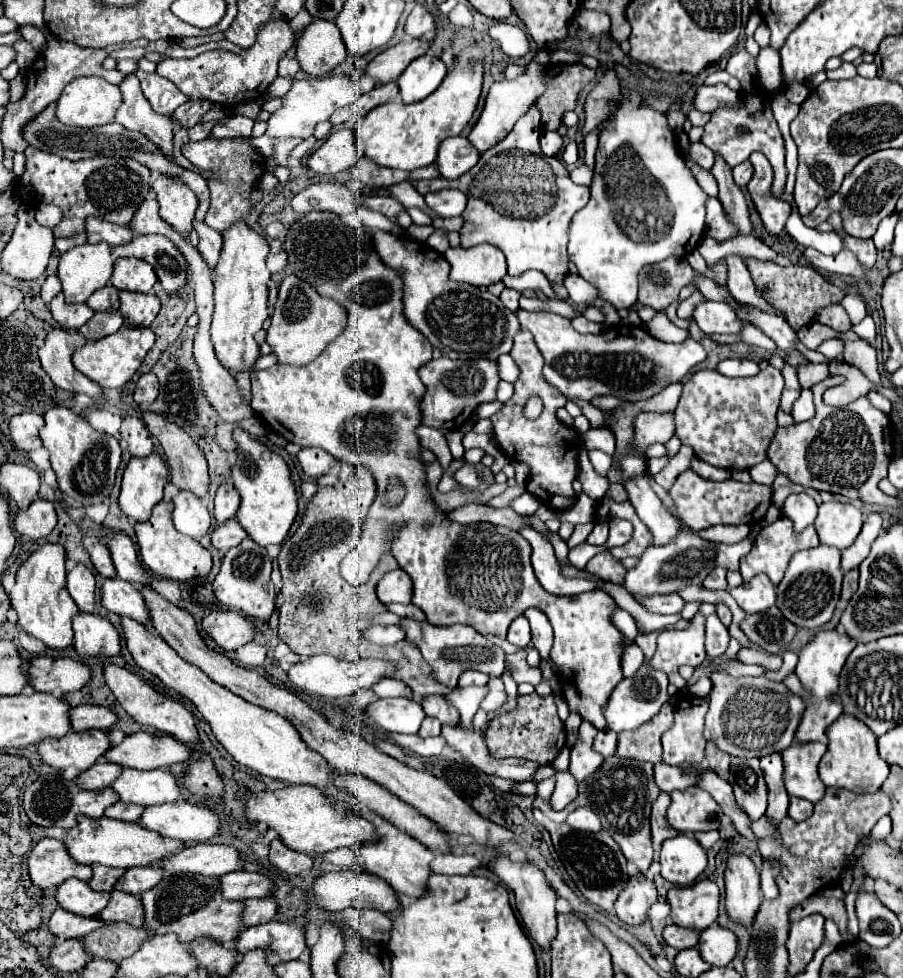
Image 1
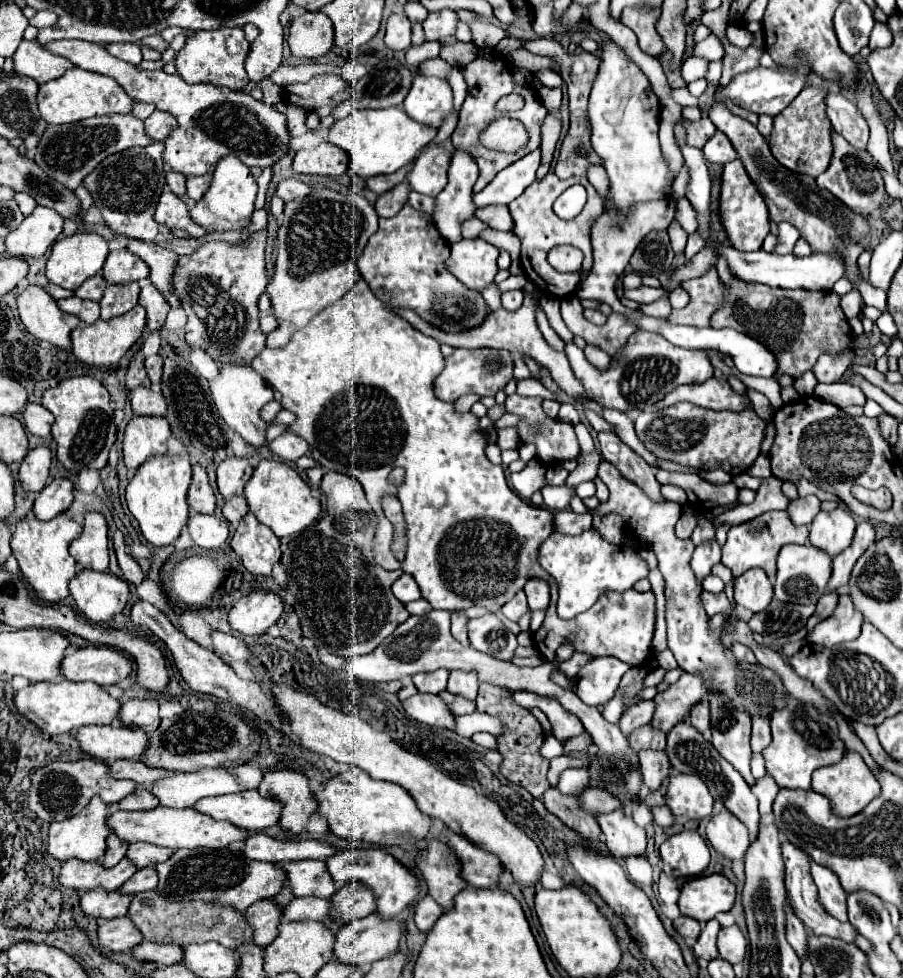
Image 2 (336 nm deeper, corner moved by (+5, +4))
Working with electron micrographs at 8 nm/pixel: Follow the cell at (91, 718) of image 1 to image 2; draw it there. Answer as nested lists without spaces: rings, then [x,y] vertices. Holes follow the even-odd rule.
[[[133,699],[121,705],[115,723],[125,727],[137,727],[151,735],[159,727],[159,705],[155,699]]]

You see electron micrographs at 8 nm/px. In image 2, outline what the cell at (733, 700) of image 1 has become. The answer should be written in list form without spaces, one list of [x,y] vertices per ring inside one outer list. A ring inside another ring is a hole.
[[[605,459],[597,467],[597,477],[609,487],[609,501],[599,505],[595,509],[597,517],[607,517],[611,513],[619,515],[623,519],[623,525],[627,533],[633,533],[643,545],[649,545],[649,549],[655,553],[659,561],[659,571],[665,579],[665,597],[667,597],[667,639],[669,649],[673,651],[679,667],[687,673],[701,675],[703,685],[709,691],[725,691],[725,697],[737,711],[745,711],[751,717],[771,717],[773,711],[785,709],[785,697],[787,691],[783,687],[781,677],[759,663],[745,663],[735,659],[735,655],[721,643],[721,633],[709,629],[709,617],[705,609],[701,609],[699,593],[701,587],[689,567],[691,555],[693,555],[693,543],[681,541],[675,537],[673,527],[677,519],[681,517],[681,505],[673,501],[653,501],[645,495],[641,487],[637,487],[633,481],[625,479],[617,467],[609,465]]]

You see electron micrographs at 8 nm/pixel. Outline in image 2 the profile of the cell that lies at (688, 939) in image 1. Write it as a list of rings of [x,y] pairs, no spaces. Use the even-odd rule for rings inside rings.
[[[679,915],[677,919],[673,919],[673,927],[687,941],[695,941],[699,937],[699,933],[701,933],[701,923],[691,919],[691,917],[685,917],[685,915]]]

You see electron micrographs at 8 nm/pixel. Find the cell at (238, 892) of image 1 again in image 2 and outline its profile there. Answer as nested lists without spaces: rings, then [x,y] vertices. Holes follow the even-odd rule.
[[[287,861],[279,863],[287,875],[287,887],[295,897],[331,897],[335,883],[325,861]]]

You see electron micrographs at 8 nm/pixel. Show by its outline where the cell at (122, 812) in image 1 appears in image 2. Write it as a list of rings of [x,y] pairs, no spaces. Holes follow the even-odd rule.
[[[147,789],[133,791],[131,795],[127,795],[125,799],[121,799],[117,803],[117,807],[123,809],[123,811],[149,811],[149,809],[153,809],[157,805],[159,805],[159,801]]]

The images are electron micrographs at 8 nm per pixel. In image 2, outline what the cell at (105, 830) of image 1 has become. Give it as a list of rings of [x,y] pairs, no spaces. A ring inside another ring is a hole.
[[[155,807],[151,811],[137,811],[137,813],[125,813],[125,811],[115,811],[107,817],[107,825],[111,831],[125,843],[153,843],[159,847],[169,847],[169,849],[197,849],[197,847],[207,847],[207,849],[225,849],[235,841],[243,841],[247,837],[247,831],[227,823],[227,821],[215,821],[207,815],[201,815],[193,809],[169,809],[169,807]]]

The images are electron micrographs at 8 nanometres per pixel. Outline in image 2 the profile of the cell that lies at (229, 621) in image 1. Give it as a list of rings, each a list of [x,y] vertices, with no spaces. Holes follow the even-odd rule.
[[[253,591],[241,597],[229,611],[229,625],[231,629],[239,631],[241,635],[261,635],[283,613],[281,599],[271,591]]]

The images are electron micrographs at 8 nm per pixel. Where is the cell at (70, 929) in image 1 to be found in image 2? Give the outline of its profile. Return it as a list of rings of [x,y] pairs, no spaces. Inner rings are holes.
[[[93,889],[81,895],[79,907],[85,915],[95,917],[95,919],[115,919],[123,917],[129,909],[131,895],[121,895],[119,891],[103,891],[103,889]]]

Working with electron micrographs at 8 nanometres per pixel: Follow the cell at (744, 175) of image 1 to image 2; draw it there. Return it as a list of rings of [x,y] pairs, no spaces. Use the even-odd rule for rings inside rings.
[[[717,131],[703,147],[703,153],[705,153],[705,159],[711,161],[711,163],[719,163],[719,165],[725,165],[733,159],[737,159],[737,153],[733,151],[733,145],[729,143],[729,139]]]

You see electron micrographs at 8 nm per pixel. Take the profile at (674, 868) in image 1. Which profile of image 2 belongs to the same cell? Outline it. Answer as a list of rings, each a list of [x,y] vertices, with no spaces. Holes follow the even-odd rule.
[[[683,831],[661,845],[661,859],[667,875],[677,879],[697,877],[709,865],[709,847],[697,831]]]

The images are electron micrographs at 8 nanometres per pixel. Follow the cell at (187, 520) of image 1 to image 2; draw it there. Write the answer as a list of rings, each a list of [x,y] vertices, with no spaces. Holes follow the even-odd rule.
[[[197,513],[189,517],[189,533],[199,547],[217,549],[227,541],[229,529],[227,529],[227,523],[223,523],[215,515]]]

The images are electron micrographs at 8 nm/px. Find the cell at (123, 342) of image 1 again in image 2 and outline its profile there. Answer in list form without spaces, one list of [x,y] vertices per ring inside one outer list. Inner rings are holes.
[[[141,305],[133,307],[133,311],[113,319],[113,321],[103,321],[97,319],[93,325],[85,325],[81,323],[79,327],[73,329],[71,333],[71,345],[73,345],[73,355],[77,357],[77,361],[87,363],[87,365],[95,365],[95,367],[109,367],[109,365],[117,365],[119,359],[141,339],[145,329],[145,309]]]

